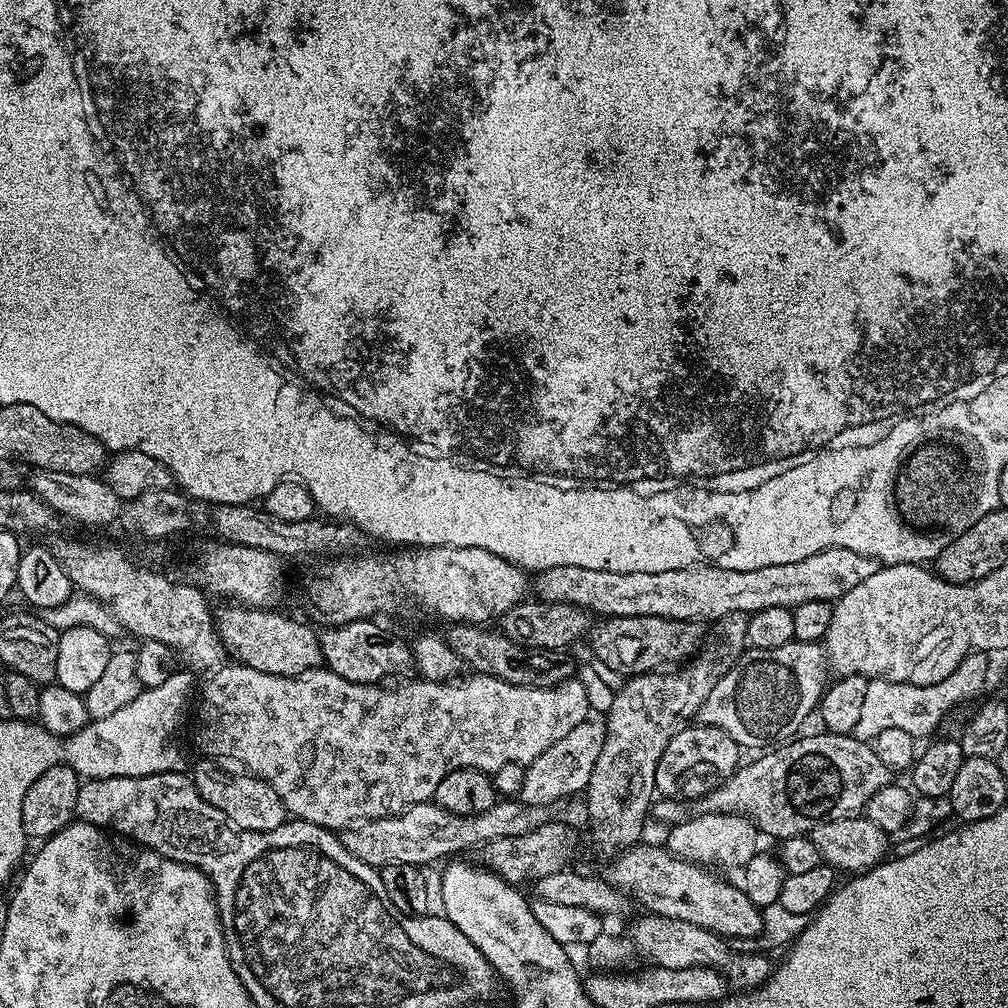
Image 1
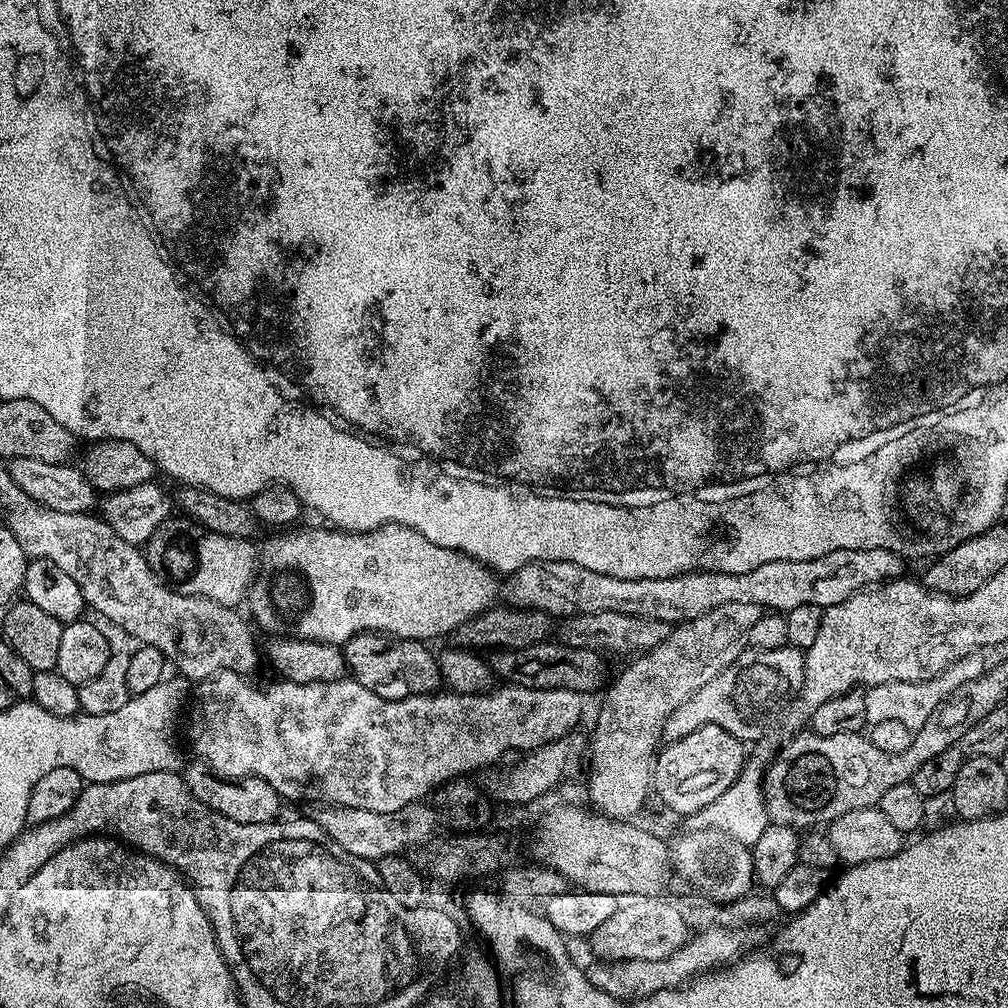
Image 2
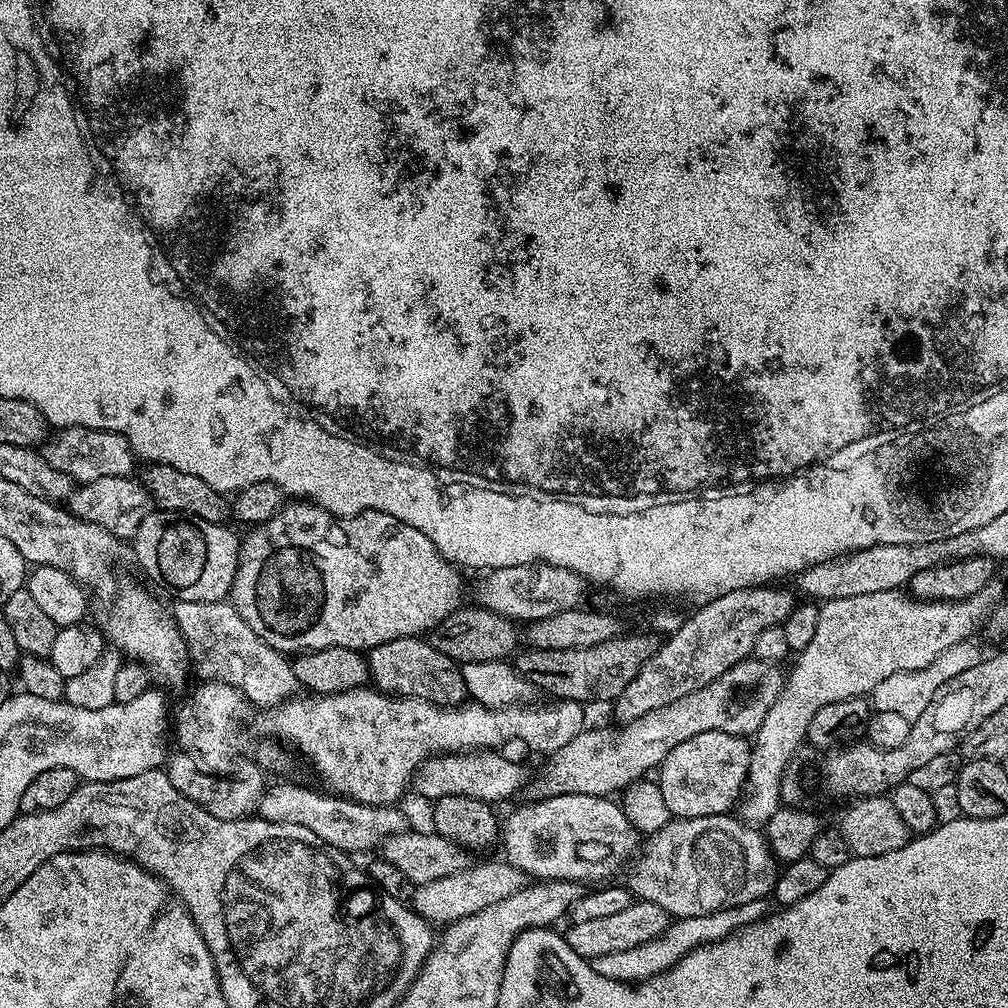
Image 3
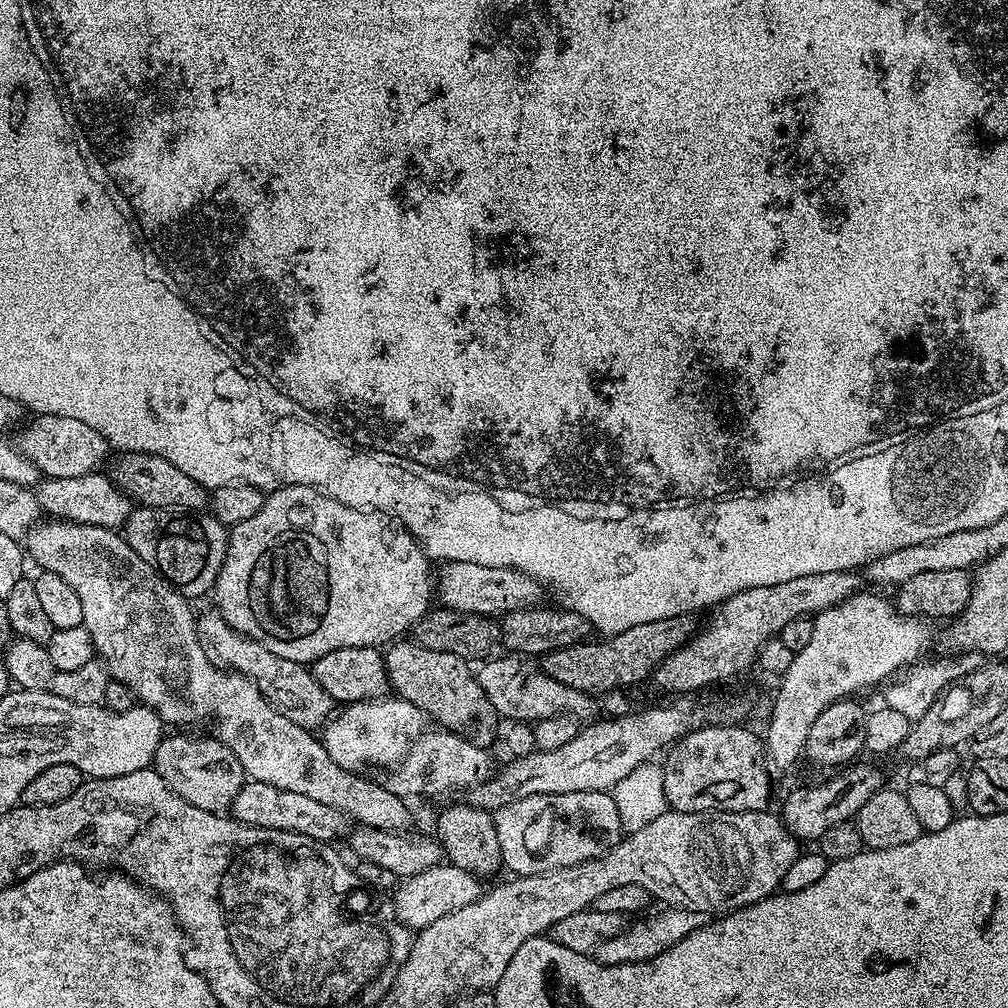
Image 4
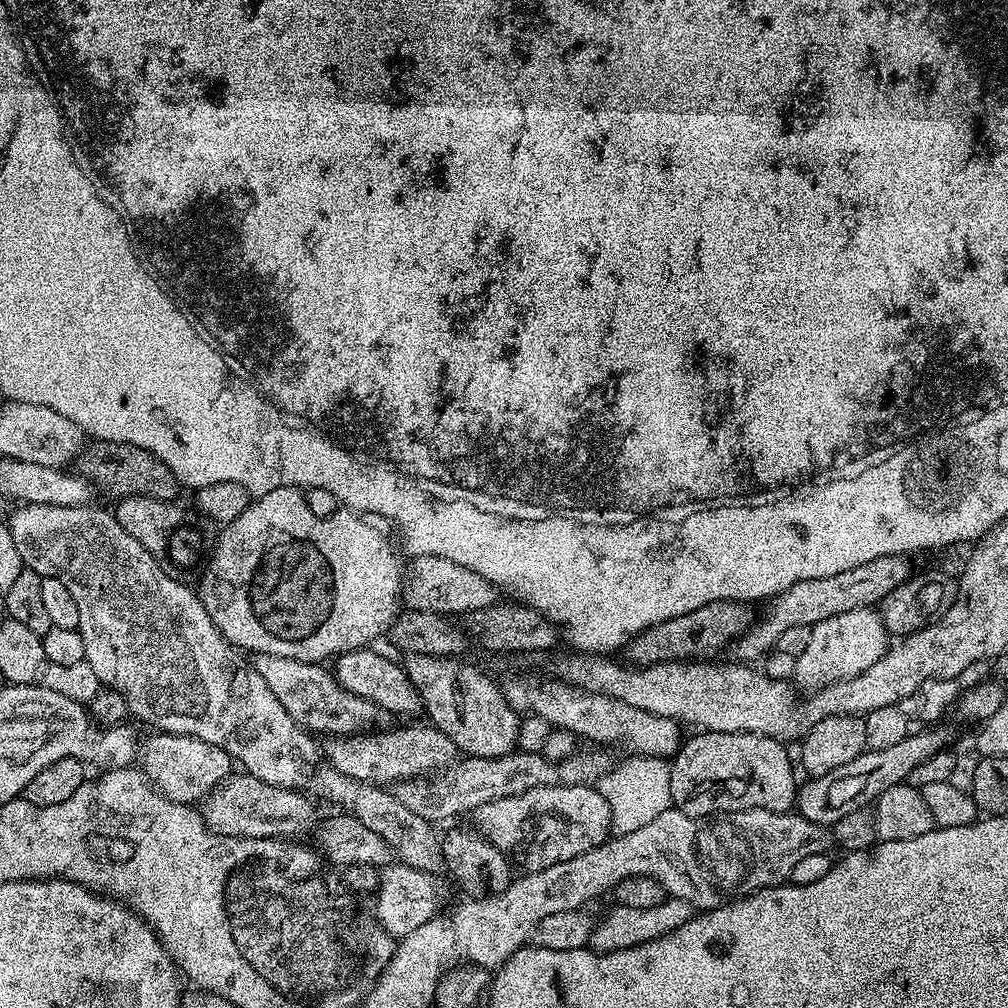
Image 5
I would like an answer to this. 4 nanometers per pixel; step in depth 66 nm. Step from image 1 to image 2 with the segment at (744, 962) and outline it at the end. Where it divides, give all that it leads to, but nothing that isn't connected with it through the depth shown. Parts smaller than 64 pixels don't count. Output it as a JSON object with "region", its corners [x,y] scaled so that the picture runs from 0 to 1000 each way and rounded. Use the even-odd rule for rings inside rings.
{"region":[[[631,891],[614,901],[609,911],[597,915],[585,930],[585,937],[590,951],[595,954],[664,952],[684,932],[683,913],[669,898],[662,897],[659,891]]]}

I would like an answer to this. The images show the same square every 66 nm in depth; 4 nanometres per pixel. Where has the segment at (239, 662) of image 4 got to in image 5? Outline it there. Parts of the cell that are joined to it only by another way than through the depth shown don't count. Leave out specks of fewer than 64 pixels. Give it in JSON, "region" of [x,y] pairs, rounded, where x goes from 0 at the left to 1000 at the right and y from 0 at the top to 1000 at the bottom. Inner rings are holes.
{"region":[[[257,649],[253,652],[252,661],[256,669],[260,669],[264,681],[268,681],[272,692],[284,700],[284,708],[288,708],[294,718],[311,728],[349,728],[352,722],[369,718],[379,710],[378,702],[371,695],[345,688],[320,658],[305,659],[292,653]]]}

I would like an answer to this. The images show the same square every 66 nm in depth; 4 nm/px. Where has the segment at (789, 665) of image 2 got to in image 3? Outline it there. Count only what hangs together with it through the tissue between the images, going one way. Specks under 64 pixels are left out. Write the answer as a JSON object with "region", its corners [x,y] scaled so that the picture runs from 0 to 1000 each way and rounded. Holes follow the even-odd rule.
{"region":[[[743,653],[732,657],[726,664],[720,665],[715,672],[709,673],[703,680],[696,681],[690,688],[685,688],[671,696],[657,700],[656,703],[645,704],[644,707],[626,714],[623,717],[616,717],[612,726],[607,722],[587,722],[580,721],[578,726],[569,732],[569,736],[562,736],[558,744],[547,747],[543,751],[544,763],[537,770],[527,771],[523,779],[523,793],[531,796],[541,794],[547,790],[557,790],[558,788],[585,788],[586,790],[606,791],[607,786],[614,787],[622,783],[624,778],[631,777],[632,774],[642,771],[646,764],[654,763],[655,758],[669,744],[669,740],[681,736],[681,732],[688,732],[688,728],[700,728],[704,724],[712,724],[720,728],[728,728],[745,732],[760,716],[760,708],[764,708],[764,702],[772,692],[772,688],[778,684],[780,667],[774,659],[765,659],[749,653]]]}

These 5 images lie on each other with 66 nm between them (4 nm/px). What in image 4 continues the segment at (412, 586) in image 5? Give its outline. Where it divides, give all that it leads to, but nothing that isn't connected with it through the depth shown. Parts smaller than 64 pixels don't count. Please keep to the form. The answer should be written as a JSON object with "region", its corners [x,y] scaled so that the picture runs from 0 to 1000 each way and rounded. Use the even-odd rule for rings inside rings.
{"region":[[[445,556],[436,561],[431,571],[431,591],[439,602],[462,609],[498,613],[502,608],[519,603],[530,603],[542,590],[535,575],[509,563],[474,562],[474,558]]]}

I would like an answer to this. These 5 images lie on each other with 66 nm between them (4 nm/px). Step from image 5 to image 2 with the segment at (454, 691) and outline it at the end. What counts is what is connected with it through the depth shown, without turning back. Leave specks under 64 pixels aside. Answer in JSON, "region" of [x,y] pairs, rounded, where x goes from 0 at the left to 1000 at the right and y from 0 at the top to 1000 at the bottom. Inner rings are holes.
{"region":[[[360,627],[340,639],[339,646],[348,674],[363,685],[371,685],[375,692],[397,694],[400,690],[429,688],[438,682],[434,652],[425,648],[416,635],[394,635],[379,627]]]}

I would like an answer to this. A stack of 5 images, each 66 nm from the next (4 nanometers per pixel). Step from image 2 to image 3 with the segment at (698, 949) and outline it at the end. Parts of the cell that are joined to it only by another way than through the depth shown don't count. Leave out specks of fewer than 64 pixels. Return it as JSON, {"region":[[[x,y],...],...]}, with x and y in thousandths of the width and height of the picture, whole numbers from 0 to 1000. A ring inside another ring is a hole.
{"region":[[[736,898],[738,905],[728,905],[725,901],[715,905],[705,905],[695,909],[677,909],[668,912],[656,929],[641,935],[637,938],[629,938],[620,944],[609,946],[597,946],[592,952],[586,953],[586,958],[597,970],[612,972],[618,976],[630,976],[656,968],[658,964],[668,960],[681,946],[685,946],[689,940],[698,937],[707,937],[709,933],[719,933],[725,929],[731,921],[740,917],[747,917],[746,901]]]}

